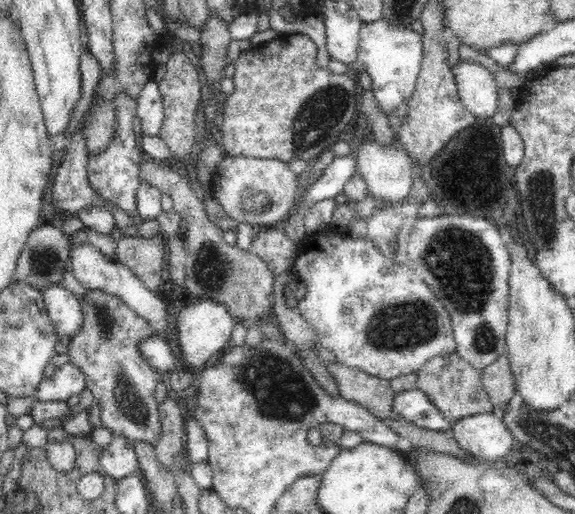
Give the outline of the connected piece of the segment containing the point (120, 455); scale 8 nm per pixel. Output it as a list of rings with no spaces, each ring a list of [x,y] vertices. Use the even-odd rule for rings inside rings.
[[[113,435],[110,443],[101,451],[100,464],[99,472],[117,481],[139,471],[137,452],[131,440],[124,435]]]

